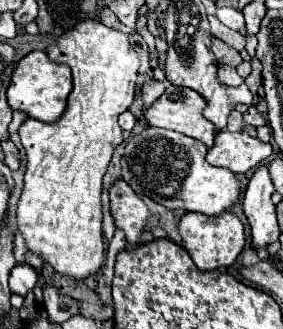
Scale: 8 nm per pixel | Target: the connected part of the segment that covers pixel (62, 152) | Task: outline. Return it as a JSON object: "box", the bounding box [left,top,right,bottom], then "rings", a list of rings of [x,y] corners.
{"box":[17,19,139,281],"rings":[[[95,19],[79,23],[73,31],[51,41],[47,55],[55,63],[65,63],[73,71],[73,91],[67,101],[67,109],[55,123],[43,123],[27,119],[19,137],[27,155],[25,185],[17,203],[17,231],[23,235],[27,251],[49,263],[59,275],[75,281],[85,281],[97,275],[105,261],[103,245],[103,215],[101,215],[101,181],[107,171],[113,149],[123,141],[117,117],[131,107],[137,91],[139,59],[127,41],[127,35],[101,25]]]}

